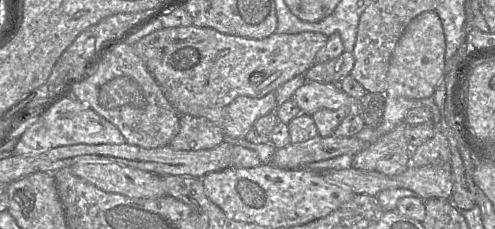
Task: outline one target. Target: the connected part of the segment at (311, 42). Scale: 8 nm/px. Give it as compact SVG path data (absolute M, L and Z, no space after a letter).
M163 28L141 38L134 46L147 70L161 87L166 99L181 114L197 114L204 107L226 107L238 96L261 98L297 75L304 75L314 64L318 51L328 37L317 32L274 34L263 39L251 39L223 34L213 28Z

